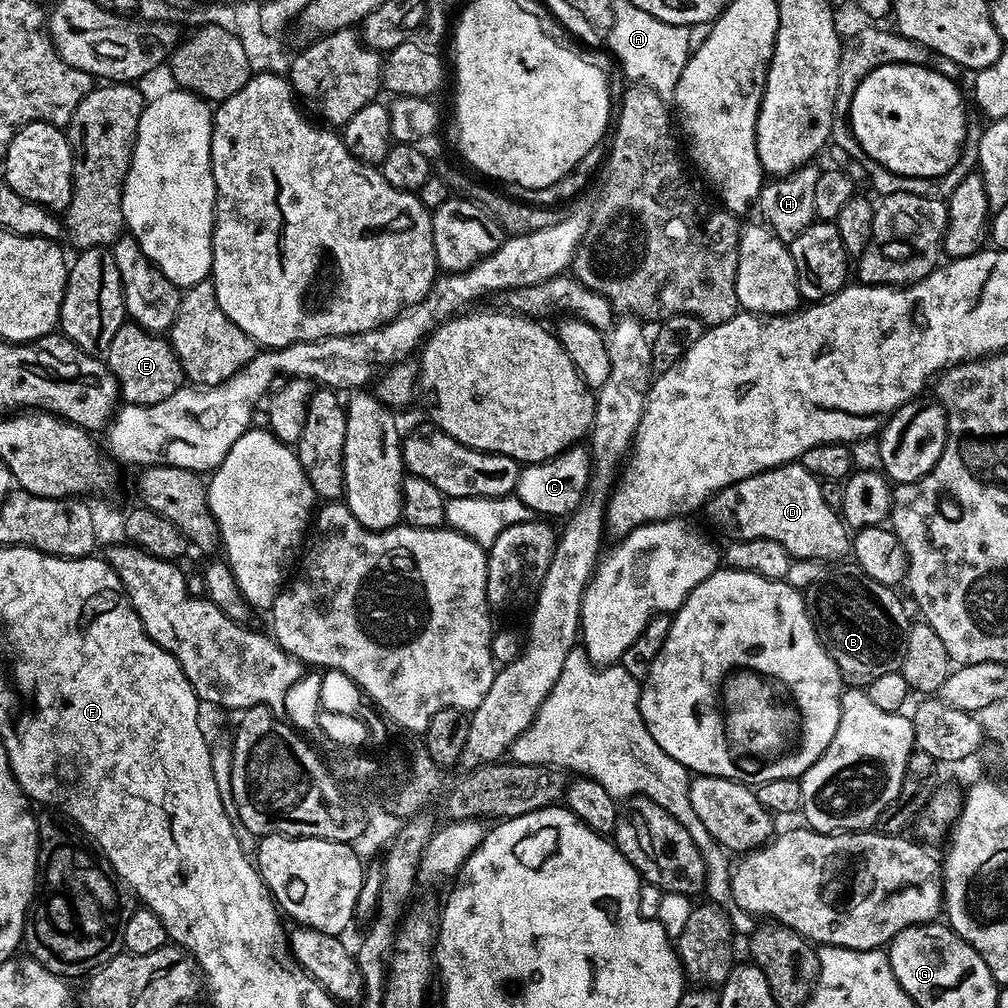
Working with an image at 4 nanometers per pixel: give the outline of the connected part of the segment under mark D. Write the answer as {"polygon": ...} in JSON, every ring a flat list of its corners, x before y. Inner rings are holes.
{"polygon":[[799,462,784,464,781,468,771,468,750,478,742,478,737,484,726,486,708,501,707,512,713,526,718,531,725,532,729,541,770,538,770,542,778,542,778,546,785,548,789,556,797,560,829,562,828,560,836,560,839,556,847,557,850,552,850,532,839,511,826,506,826,498,822,498,820,480,811,476]]}

